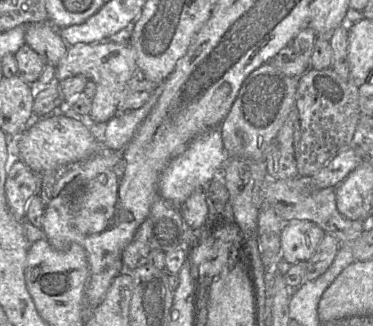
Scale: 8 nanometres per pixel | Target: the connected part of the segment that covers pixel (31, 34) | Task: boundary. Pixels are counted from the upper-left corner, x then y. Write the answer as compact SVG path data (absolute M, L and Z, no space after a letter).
M49 21L29 24L25 31L25 42L41 56L45 61L45 64L50 64L52 66L57 66L60 63L65 57L69 47L61 38L57 28L55 28Z

